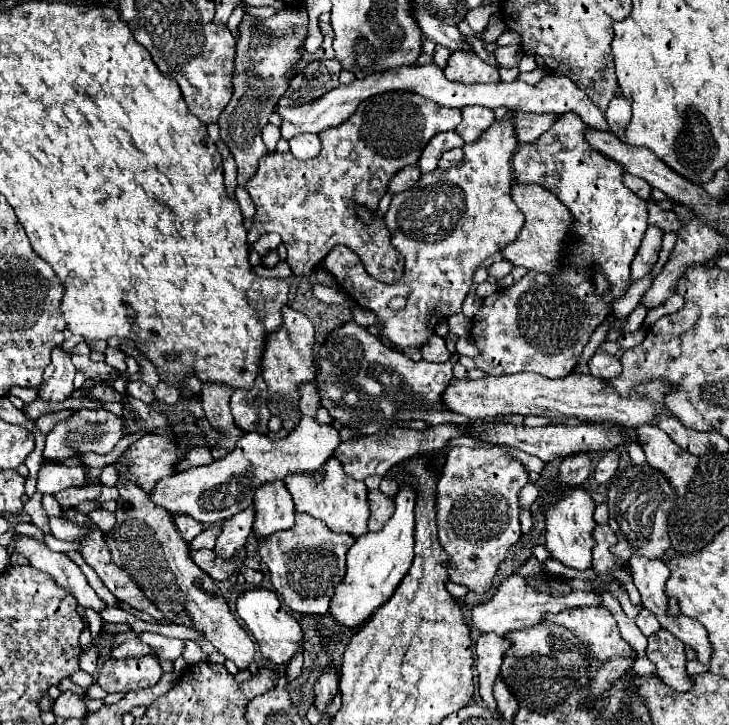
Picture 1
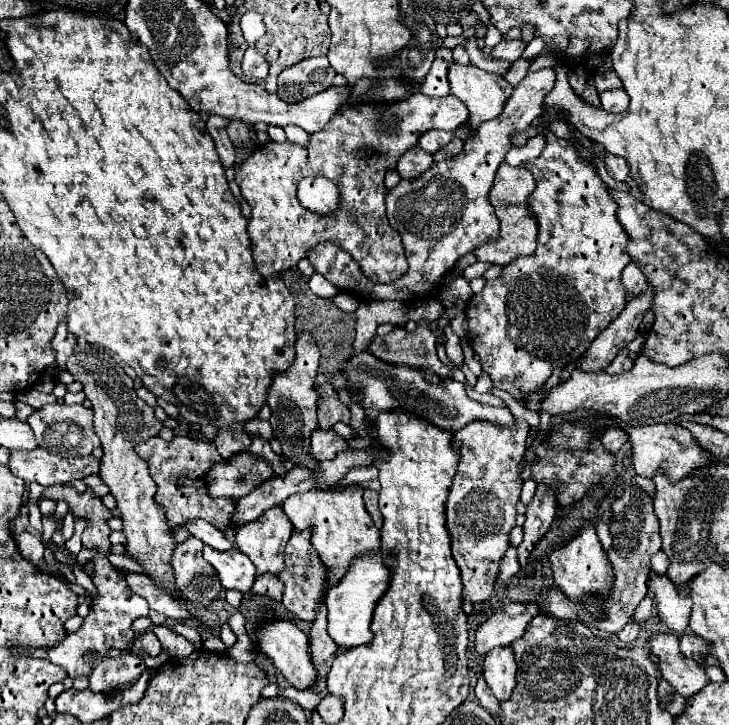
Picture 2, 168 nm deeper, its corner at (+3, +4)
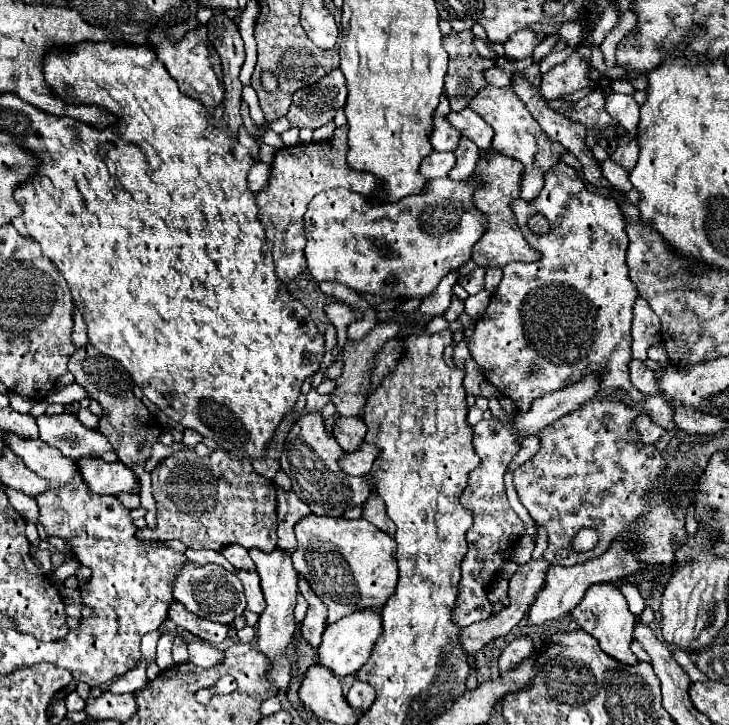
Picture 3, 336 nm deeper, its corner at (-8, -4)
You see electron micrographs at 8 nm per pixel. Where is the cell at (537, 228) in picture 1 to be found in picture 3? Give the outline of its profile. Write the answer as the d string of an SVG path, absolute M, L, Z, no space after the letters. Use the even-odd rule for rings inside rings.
M489 153L483 155L477 163L475 173L483 177L483 181L487 183L487 187L479 189L475 193L475 205L479 211L483 211L489 217L489 227L487 233L479 239L479 243L475 243L473 247L473 261L479 267L505 267L511 261L539 261L539 251L529 247L529 243L525 241L517 221L515 221L515 213L511 211L511 203L515 199L519 199L521 193L521 175L523 175L525 167L523 163L501 155L501 153Z

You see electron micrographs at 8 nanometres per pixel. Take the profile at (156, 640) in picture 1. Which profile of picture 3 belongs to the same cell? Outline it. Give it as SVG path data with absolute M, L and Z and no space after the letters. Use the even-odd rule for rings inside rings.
M193 641L187 645L187 649L189 649L189 661L199 667L211 667L215 663L221 663L223 659L223 651L205 641Z

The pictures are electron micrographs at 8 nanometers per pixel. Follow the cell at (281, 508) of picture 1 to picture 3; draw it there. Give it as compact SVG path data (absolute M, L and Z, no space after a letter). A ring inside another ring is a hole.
M251 549L249 551L259 577L261 577L261 589L267 601L265 611L259 617L259 649L271 659L271 671L267 677L271 677L271 683L275 683L281 691L285 691L289 687L289 659L285 657L285 647L291 641L293 633L295 633L295 619L293 619L293 609L295 609L295 595L297 595L297 581L299 581L299 573L295 571L293 563L291 563L291 555L287 555L287 551L283 549L275 549L271 553L265 551L257 551Z

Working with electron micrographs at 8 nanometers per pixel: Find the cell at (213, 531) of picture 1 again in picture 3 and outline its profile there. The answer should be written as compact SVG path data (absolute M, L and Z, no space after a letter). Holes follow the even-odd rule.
M187 561L179 575L175 577L173 583L173 597L177 601L181 601L187 611L203 617L203 619L211 619L223 625L229 625L235 621L235 617L241 617L243 609L245 609L245 595L243 589L239 587L239 581L235 579L233 573L229 573L227 569L223 569L221 565L215 563L207 563L207 565L197 565Z

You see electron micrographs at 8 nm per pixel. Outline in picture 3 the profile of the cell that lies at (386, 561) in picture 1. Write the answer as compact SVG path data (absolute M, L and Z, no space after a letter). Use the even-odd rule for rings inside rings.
M361 609L335 621L323 633L319 647L319 663L329 667L335 675L355 675L369 659L375 641L381 637L381 613L377 609Z

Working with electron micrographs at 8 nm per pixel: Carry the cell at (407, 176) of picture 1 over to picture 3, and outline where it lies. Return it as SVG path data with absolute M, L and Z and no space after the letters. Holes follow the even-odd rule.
M429 153L423 161L421 161L421 167L419 167L419 173L431 181L431 179L437 179L437 177L445 177L451 167L455 165L455 153Z

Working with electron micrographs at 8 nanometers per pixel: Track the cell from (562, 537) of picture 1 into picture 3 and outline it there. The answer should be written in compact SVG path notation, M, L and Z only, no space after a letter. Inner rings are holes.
M597 583L597 585L591 585L587 589L587 595L583 597L583 601L579 603L579 607L575 607L575 611L571 611L573 619L577 621L577 625L591 633L597 641L599 641L599 647L615 657L617 661L621 663L637 663L637 657L631 653L629 649L629 643L633 641L633 625L635 625L635 615L629 611L629 605L627 605L627 599L623 597L623 593L619 591L617 585L613 583Z

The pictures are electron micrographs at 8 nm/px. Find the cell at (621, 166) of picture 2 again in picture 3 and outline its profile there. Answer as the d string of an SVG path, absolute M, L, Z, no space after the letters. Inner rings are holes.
M635 139L629 141L629 145L625 147L617 147L611 155L611 161L615 161L617 165L621 165L625 171L631 171L631 167L635 167L635 159L637 159L637 143Z

